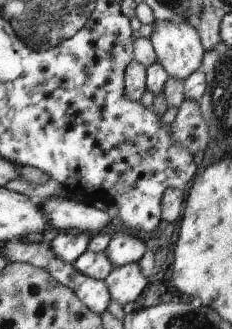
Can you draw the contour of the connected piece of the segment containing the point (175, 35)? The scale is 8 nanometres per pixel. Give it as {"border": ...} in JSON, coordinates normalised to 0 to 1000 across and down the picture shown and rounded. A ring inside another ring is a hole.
{"border":[[[685,64],[659,76],[664,94],[642,119],[724,231],[789,246],[871,210],[884,152],[849,88],[819,67]]]}

